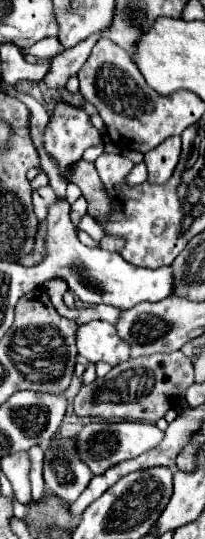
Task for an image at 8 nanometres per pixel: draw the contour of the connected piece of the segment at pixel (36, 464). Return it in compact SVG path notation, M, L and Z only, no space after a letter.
M39 446L37 448L31 448L29 450L29 456L31 456L33 504L39 504L43 500L43 490L45 490L45 484L43 484L43 450Z

